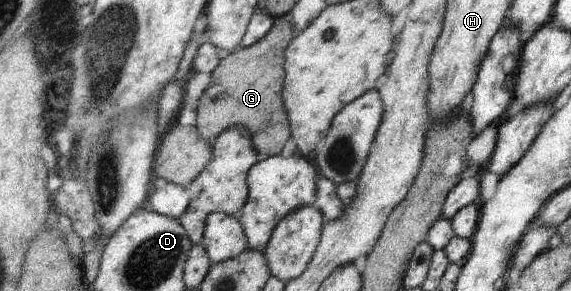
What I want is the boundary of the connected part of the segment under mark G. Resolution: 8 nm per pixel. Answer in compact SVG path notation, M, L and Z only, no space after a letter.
M291 21L280 22L255 45L239 47L223 55L197 109L196 126L207 141L230 127L243 126L250 131L254 148L259 153L279 156L289 137L292 137L283 97L287 78L284 53L298 33Z

